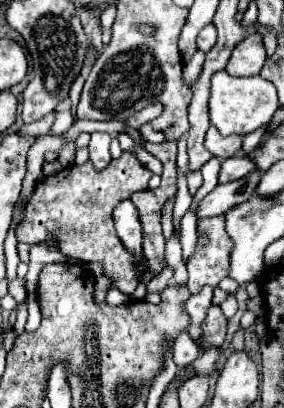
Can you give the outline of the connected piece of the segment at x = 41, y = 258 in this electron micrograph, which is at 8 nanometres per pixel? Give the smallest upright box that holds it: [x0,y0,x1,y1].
[26,242,66,292]

